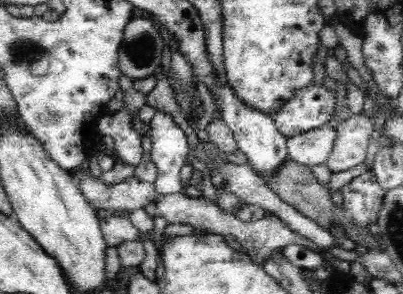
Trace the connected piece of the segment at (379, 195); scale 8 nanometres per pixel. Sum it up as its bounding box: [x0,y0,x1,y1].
[339,169,385,228]

